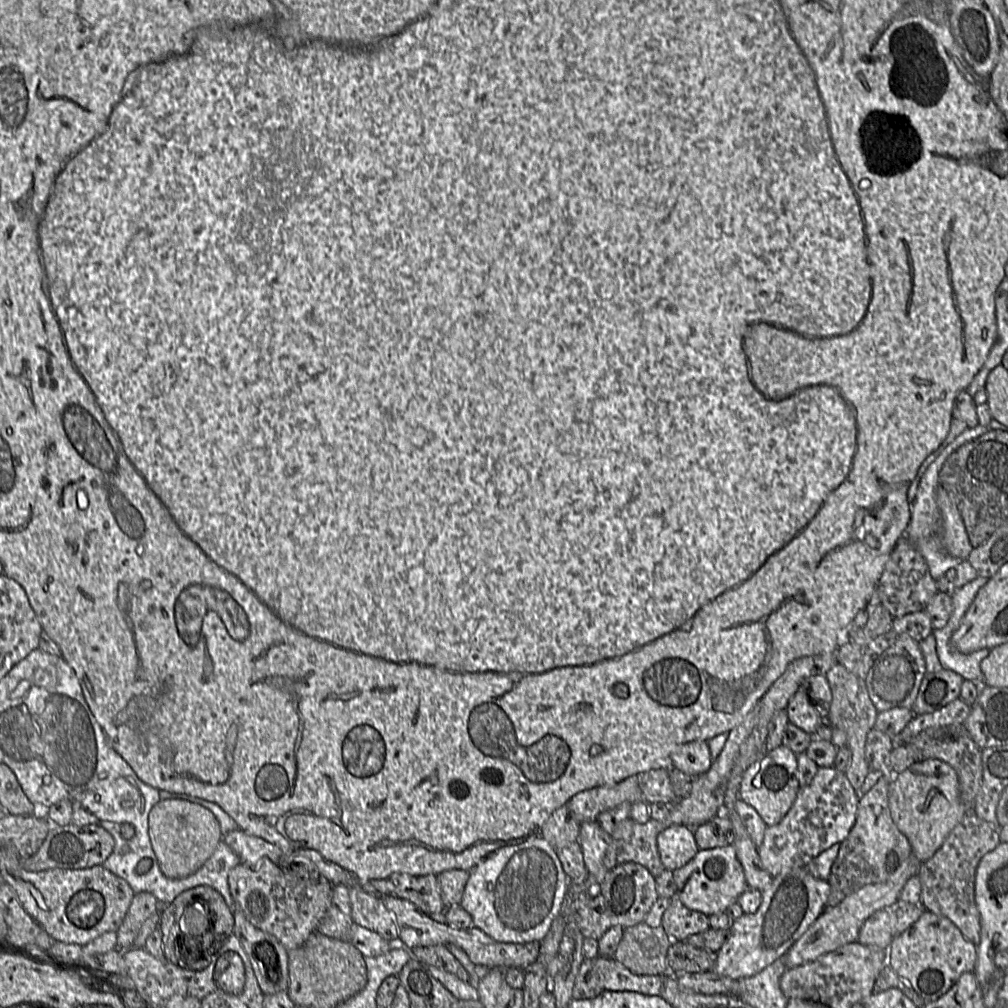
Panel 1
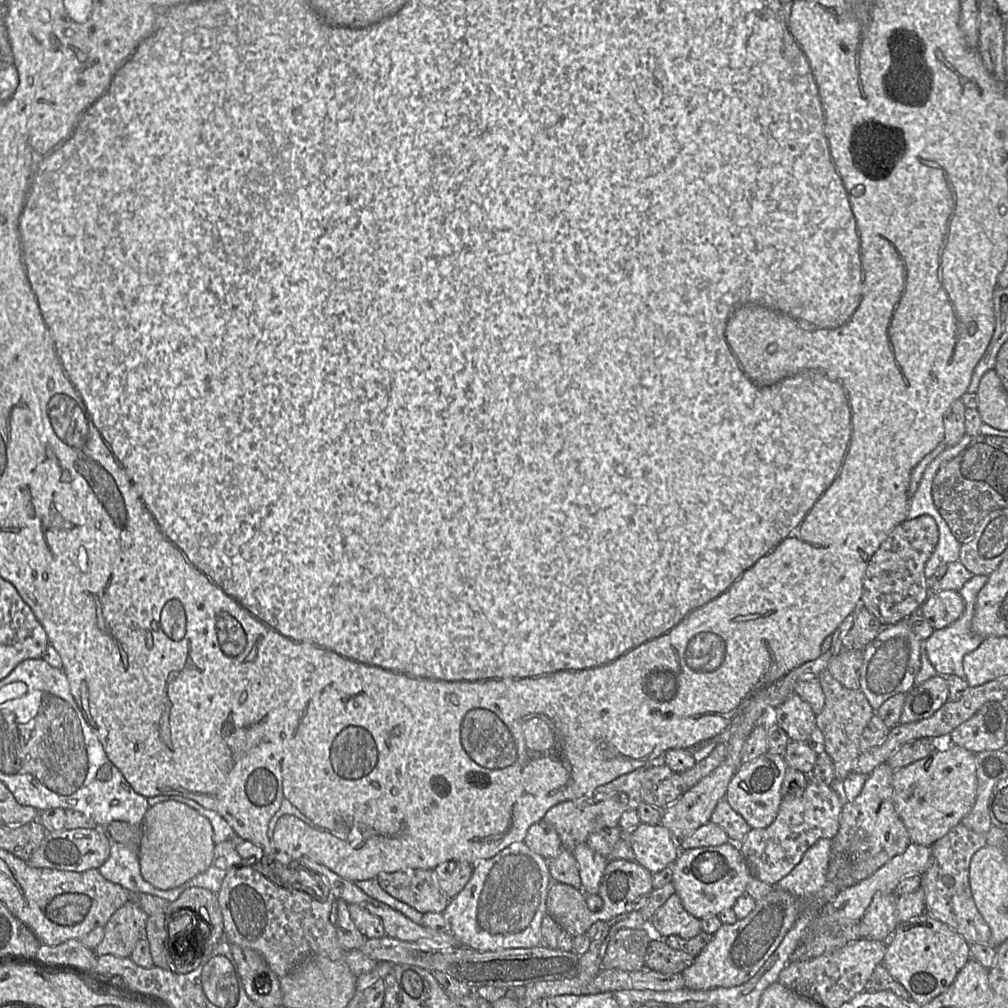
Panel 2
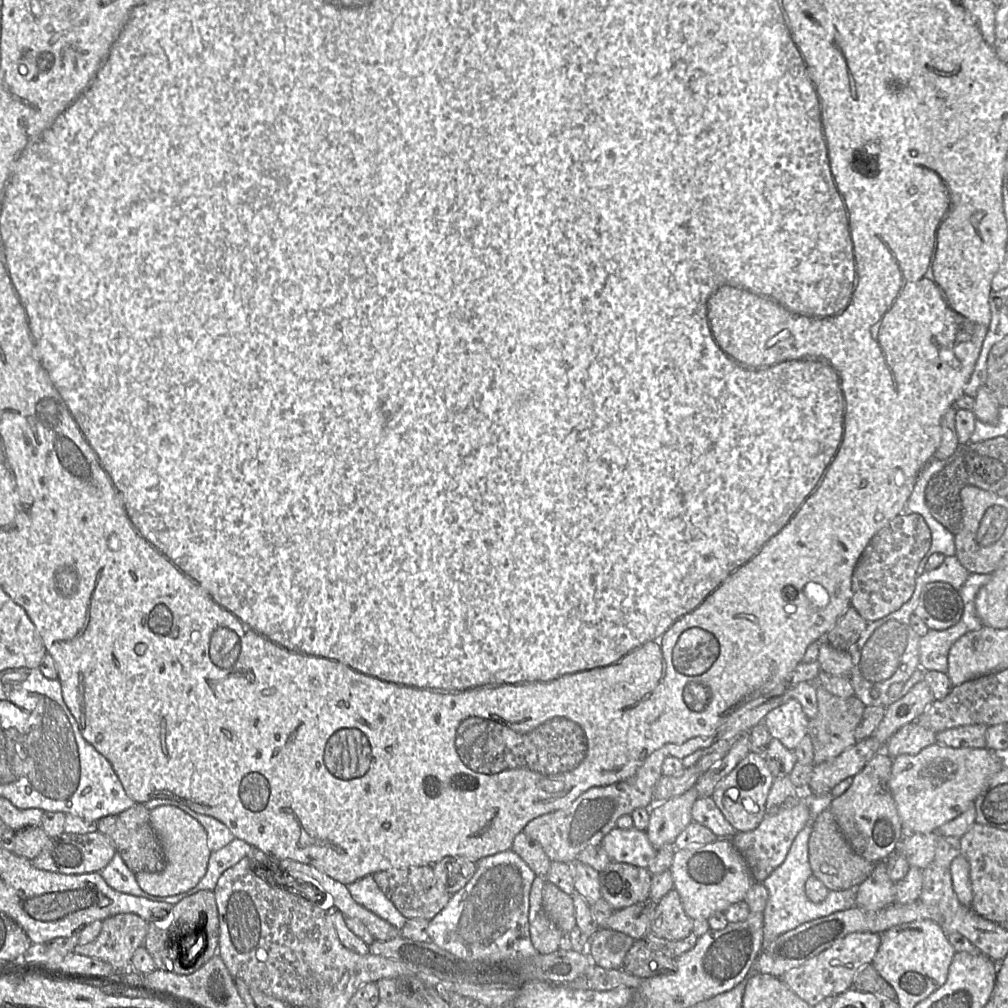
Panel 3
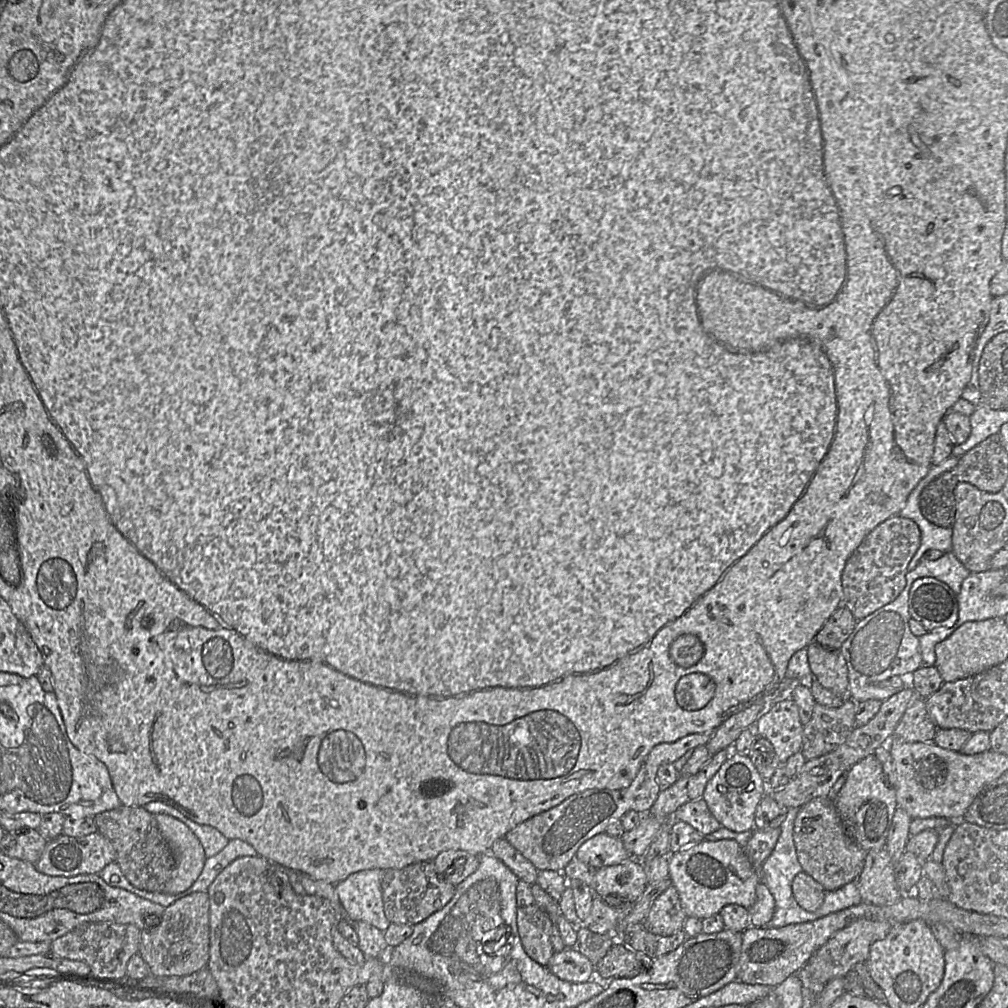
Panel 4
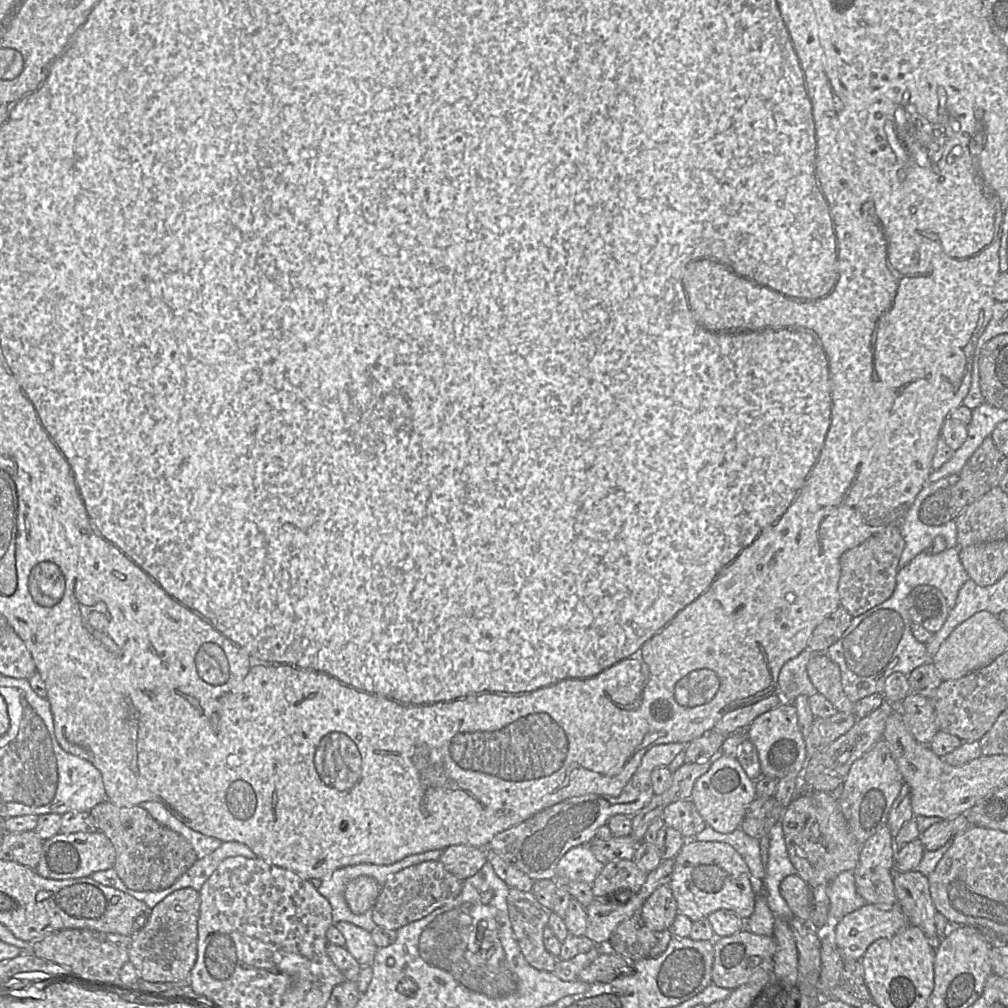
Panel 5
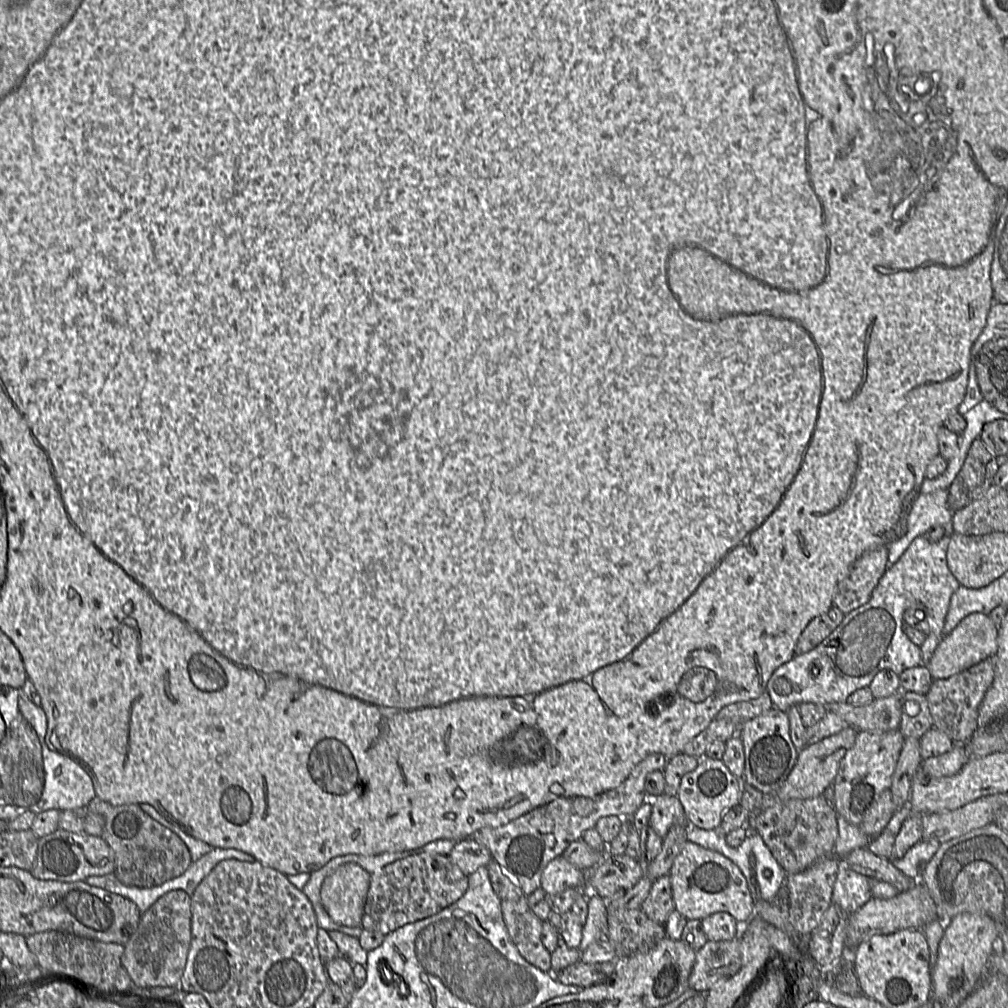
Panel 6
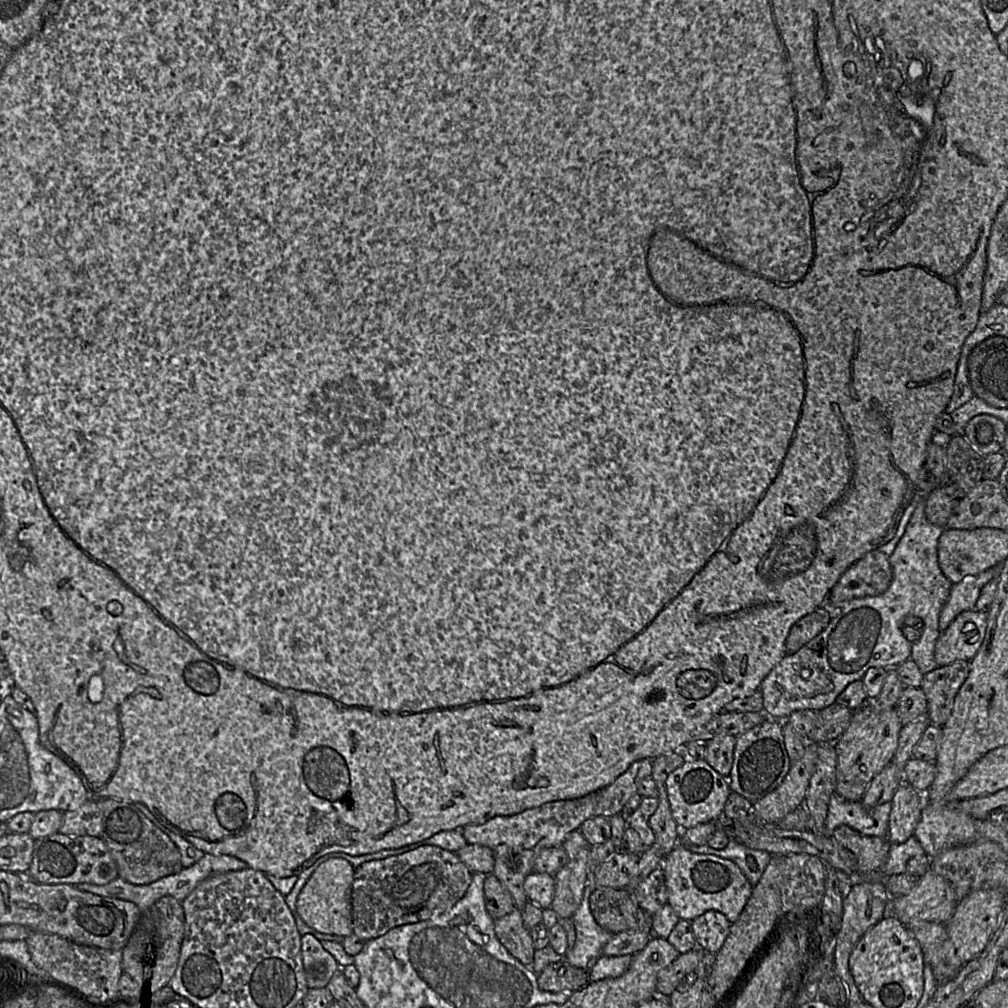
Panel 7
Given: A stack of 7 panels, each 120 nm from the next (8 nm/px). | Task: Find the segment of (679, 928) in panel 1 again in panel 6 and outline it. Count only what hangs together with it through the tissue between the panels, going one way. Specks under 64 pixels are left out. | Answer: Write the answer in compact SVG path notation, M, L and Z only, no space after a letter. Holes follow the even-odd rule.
M664 875L653 881L641 910L654 922L664 925L674 909L670 876Z

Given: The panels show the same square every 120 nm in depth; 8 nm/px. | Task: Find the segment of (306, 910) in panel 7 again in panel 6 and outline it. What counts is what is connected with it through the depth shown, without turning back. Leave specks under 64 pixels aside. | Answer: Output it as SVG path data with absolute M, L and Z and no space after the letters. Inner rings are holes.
M345 863L327 876L320 889L325 911L337 924L360 927L370 874L357 863Z

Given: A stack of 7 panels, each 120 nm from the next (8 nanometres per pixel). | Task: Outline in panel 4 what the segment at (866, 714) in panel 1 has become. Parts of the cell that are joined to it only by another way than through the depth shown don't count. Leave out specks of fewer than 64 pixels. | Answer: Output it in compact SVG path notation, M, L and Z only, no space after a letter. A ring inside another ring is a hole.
M846 699L842 706L828 708L815 704L810 721L804 726L801 752L806 760L826 755L842 745L855 728L857 702Z

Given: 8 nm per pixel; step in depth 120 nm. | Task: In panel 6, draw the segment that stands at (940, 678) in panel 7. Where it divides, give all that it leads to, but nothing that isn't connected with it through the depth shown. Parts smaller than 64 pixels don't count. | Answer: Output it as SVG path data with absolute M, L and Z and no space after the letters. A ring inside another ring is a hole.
M995 655L945 679L934 679L926 694L933 727L945 732L955 744L966 744L978 729L978 708L995 674Z

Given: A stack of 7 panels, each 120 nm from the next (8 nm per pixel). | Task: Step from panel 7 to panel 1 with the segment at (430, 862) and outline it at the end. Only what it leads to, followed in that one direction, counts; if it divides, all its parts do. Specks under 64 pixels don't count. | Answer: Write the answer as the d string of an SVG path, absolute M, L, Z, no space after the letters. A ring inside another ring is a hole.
M394 873L388 880L394 887L394 896L412 902L425 914L445 912L446 907L436 875L412 876Z

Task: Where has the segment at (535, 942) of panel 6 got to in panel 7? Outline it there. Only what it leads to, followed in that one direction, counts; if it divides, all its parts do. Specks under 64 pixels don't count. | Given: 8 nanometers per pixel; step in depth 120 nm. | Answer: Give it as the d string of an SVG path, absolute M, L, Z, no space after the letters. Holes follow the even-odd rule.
M515 908L511 913L494 920L494 931L501 944L514 958L523 965L531 967L536 949L534 948L530 931L523 925L520 909Z

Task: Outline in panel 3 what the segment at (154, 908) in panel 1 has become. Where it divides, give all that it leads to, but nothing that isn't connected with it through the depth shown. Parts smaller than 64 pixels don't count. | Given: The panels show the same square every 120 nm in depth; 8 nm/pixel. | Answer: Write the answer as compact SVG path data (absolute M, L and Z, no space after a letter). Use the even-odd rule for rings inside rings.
M133 913L117 914L102 921L98 937L87 944L77 944L74 953L100 959L113 966L115 971L127 971L135 951L143 946L148 932L148 922Z

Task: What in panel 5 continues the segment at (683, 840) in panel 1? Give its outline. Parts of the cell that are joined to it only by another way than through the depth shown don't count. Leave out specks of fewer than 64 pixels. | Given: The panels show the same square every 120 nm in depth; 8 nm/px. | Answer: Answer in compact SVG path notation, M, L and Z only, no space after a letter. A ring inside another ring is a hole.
M587 844L566 852L558 862L555 879L559 883L582 881L592 884L605 864L598 861Z

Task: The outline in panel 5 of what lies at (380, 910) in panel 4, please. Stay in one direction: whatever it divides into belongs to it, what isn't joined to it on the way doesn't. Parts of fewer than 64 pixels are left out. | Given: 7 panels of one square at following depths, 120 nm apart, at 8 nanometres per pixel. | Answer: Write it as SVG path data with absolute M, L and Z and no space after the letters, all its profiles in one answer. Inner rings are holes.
M429 850L426 852L418 853L418 854L412 854L409 855L393 864L390 865L376 865L376 864L356 864L351 866L345 866L339 869L336 869L333 871L328 877L320 880L317 882L317 890L318 892L325 897L332 908L332 921L333 924L338 922L349 922L351 924L354 924L358 927L363 928L364 930L367 930L368 932L371 932L373 929L377 927L377 925L372 920L372 909L368 909L363 914L354 914L348 907L346 900L345 900L345 889L347 884L354 878L358 876L369 876L372 877L377 881L377 883L382 887L389 877L389 875L394 874L406 867L409 867L411 865L415 865L418 863L421 863L423 861L433 861L438 860L440 855L442 853L442 850Z

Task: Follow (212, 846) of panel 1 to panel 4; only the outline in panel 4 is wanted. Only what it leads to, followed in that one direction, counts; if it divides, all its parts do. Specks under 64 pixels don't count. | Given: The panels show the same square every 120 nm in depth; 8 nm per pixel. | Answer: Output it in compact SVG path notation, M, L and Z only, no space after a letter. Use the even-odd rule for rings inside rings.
M164 813L154 816L176 859L172 877L159 893L184 892L195 883L203 870L206 861L204 849L195 834L180 820Z

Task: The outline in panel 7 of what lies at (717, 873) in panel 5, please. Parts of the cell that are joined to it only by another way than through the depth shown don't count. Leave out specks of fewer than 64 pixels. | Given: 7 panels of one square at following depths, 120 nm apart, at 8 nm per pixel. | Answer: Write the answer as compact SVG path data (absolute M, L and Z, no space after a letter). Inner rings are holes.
M681 844L663 858L667 887L667 903L673 908L679 919L692 921L706 911L715 910L724 914L734 923L747 900L751 896L752 886L742 870L731 860L710 854L697 854Z

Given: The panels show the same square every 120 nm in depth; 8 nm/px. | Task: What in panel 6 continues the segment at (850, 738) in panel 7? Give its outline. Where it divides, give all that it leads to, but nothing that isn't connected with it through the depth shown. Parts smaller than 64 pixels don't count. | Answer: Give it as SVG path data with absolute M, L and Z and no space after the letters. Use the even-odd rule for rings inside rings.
M899 729L886 732L858 731L854 745L842 758L833 782L835 790L834 808L849 823L860 826L874 808L881 794L892 785L904 736Z

